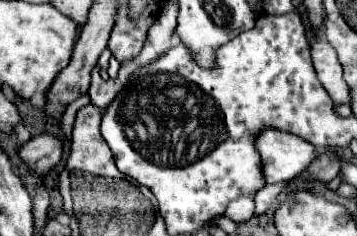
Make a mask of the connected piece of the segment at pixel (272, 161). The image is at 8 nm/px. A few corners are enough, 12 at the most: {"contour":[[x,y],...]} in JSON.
{"contour":[[262,131],[266,183],[294,179],[318,159],[290,133]]}

